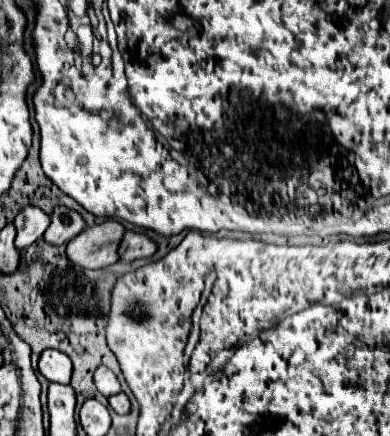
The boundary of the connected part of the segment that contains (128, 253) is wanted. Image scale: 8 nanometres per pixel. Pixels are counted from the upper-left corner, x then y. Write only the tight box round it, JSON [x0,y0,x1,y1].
[120,232,158,262]

